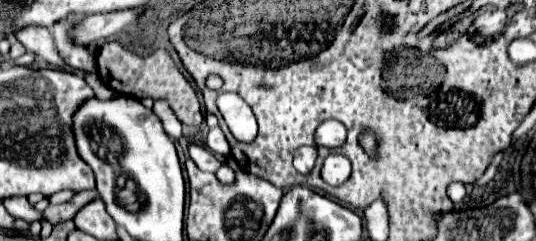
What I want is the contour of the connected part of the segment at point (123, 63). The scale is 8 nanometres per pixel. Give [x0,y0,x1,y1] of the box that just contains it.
[96,41,204,127]

